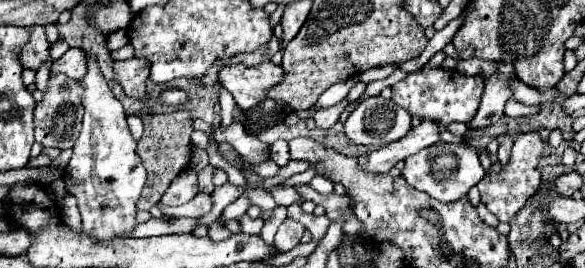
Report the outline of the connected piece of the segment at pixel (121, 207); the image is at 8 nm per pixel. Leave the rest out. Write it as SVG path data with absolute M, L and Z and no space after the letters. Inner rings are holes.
M87 56L89 70L81 80L85 86L83 94L83 128L73 146L73 156L63 170L67 192L75 194L81 212L81 232L95 240L109 240L113 236L131 236L137 226L137 200L145 186L145 168L135 148L137 142L131 138L127 128L127 116L121 102L113 96L111 86L101 76L93 56Z

